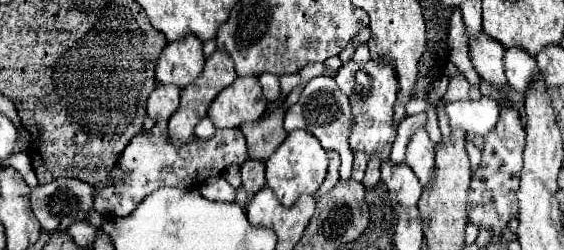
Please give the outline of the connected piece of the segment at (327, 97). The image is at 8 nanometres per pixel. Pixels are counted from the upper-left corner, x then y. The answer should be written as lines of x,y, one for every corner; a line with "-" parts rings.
315,77
305,85
305,89
301,93
301,99
293,107
287,109
285,121
283,121
285,131
303,129
303,131
315,135
319,139
321,147
335,149
341,155
341,179
351,177
351,165
353,165
353,151
349,149
349,143
347,143
347,127
349,127
349,121
351,121
349,111
351,111
351,107
347,103
347,97
339,91
335,79

